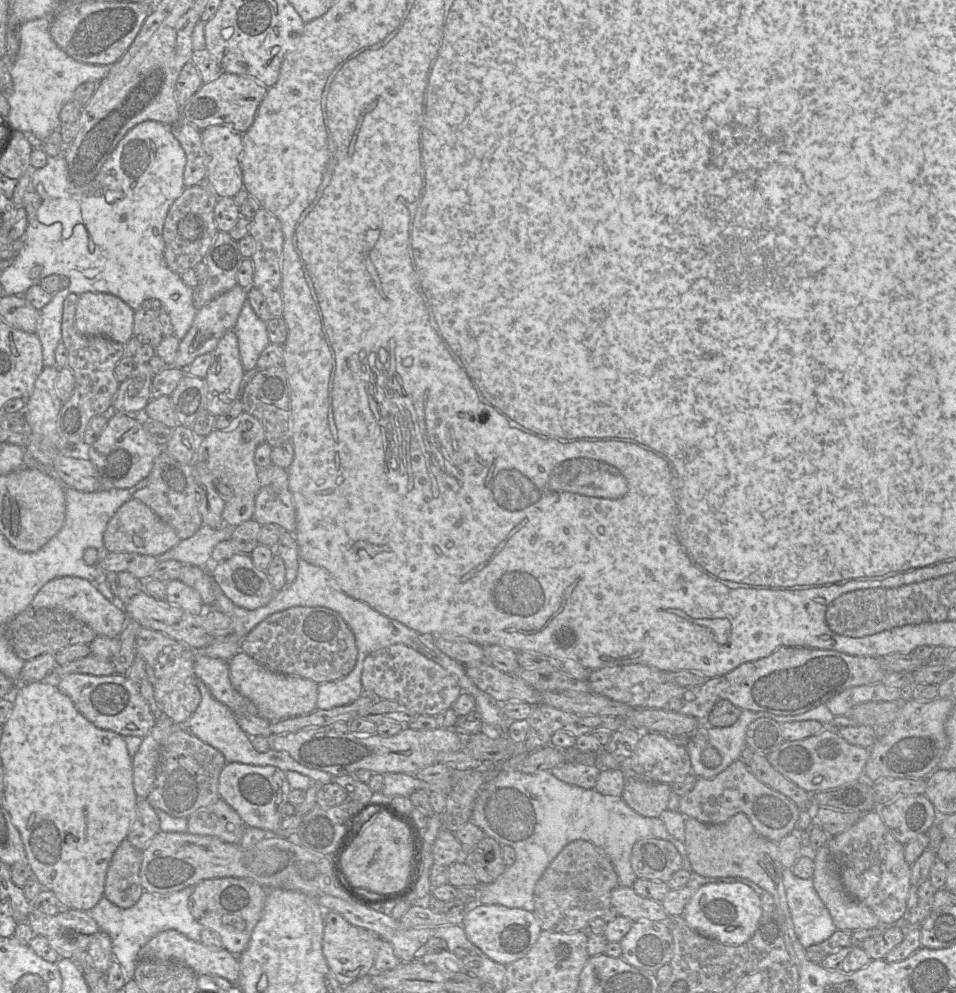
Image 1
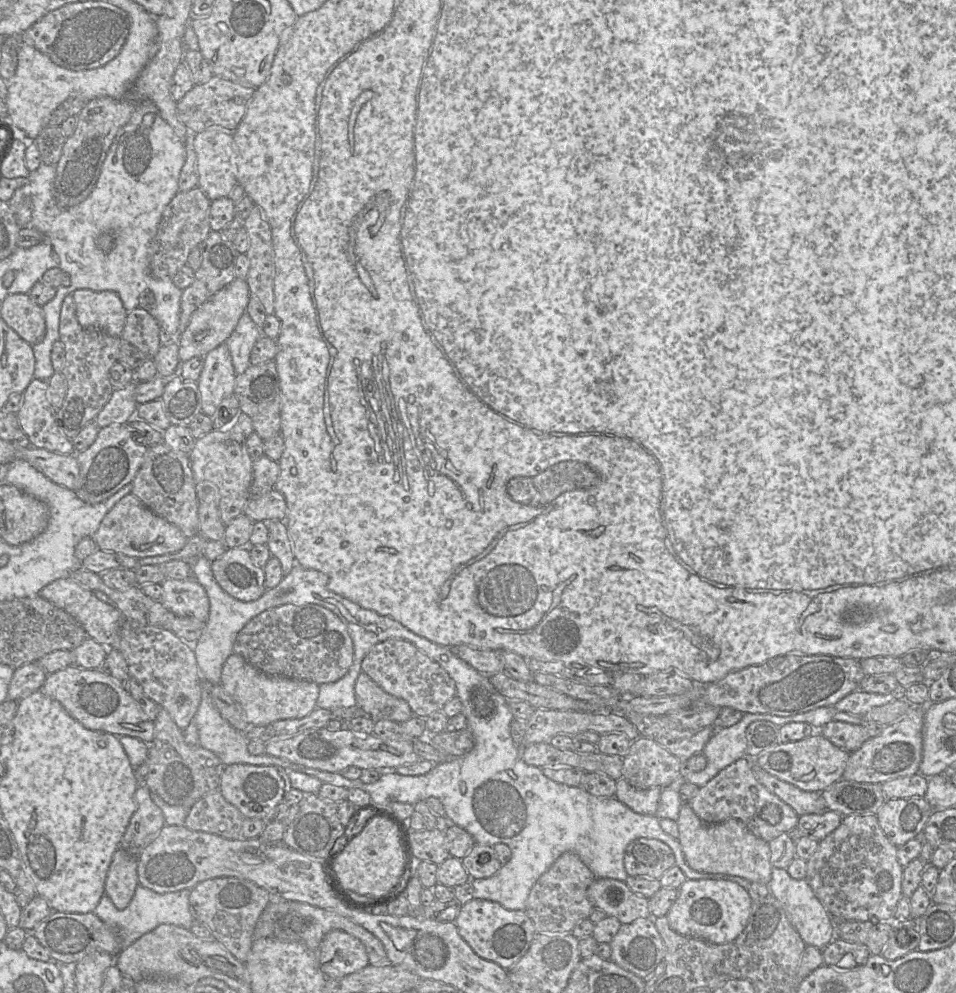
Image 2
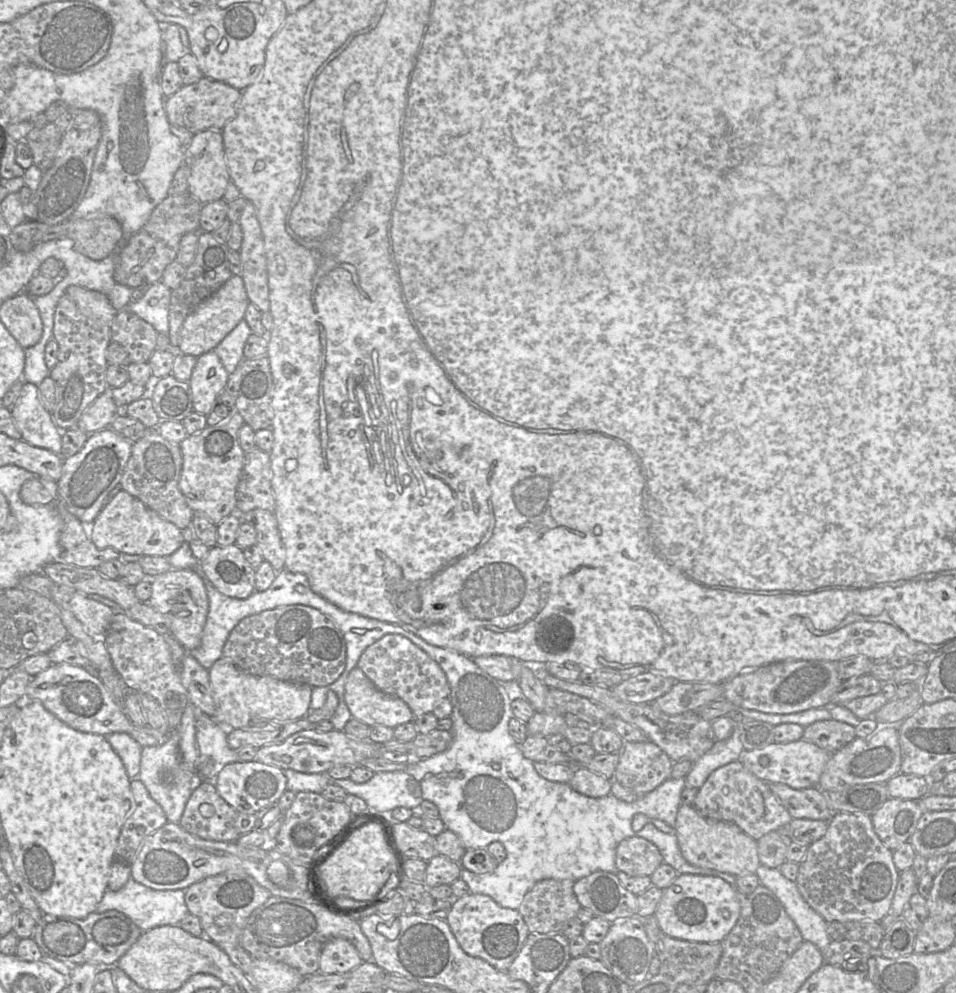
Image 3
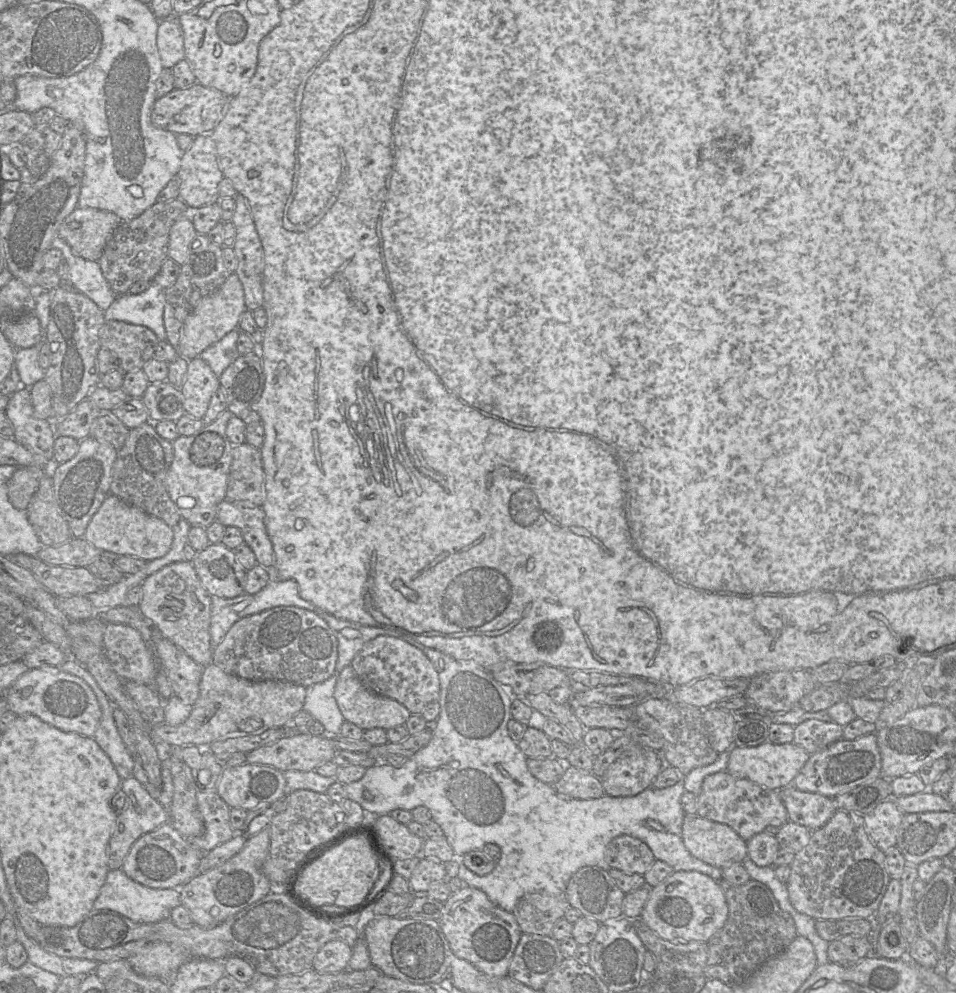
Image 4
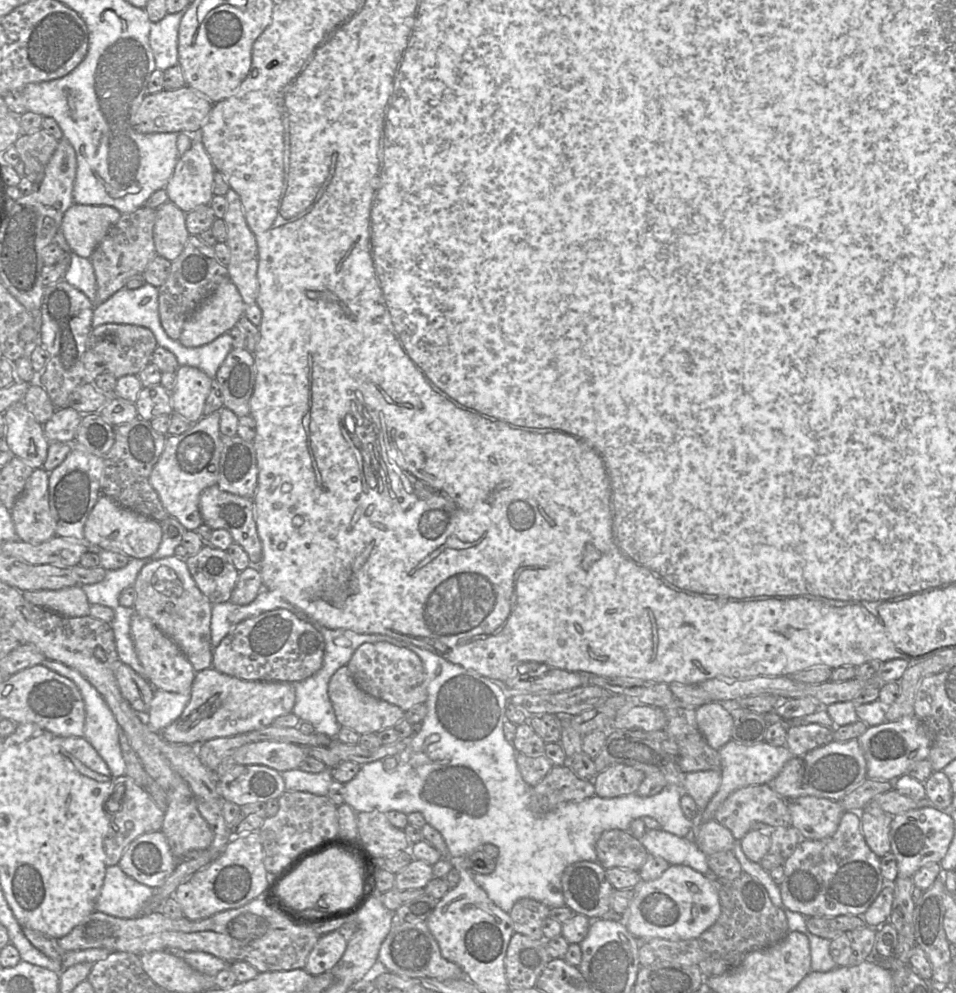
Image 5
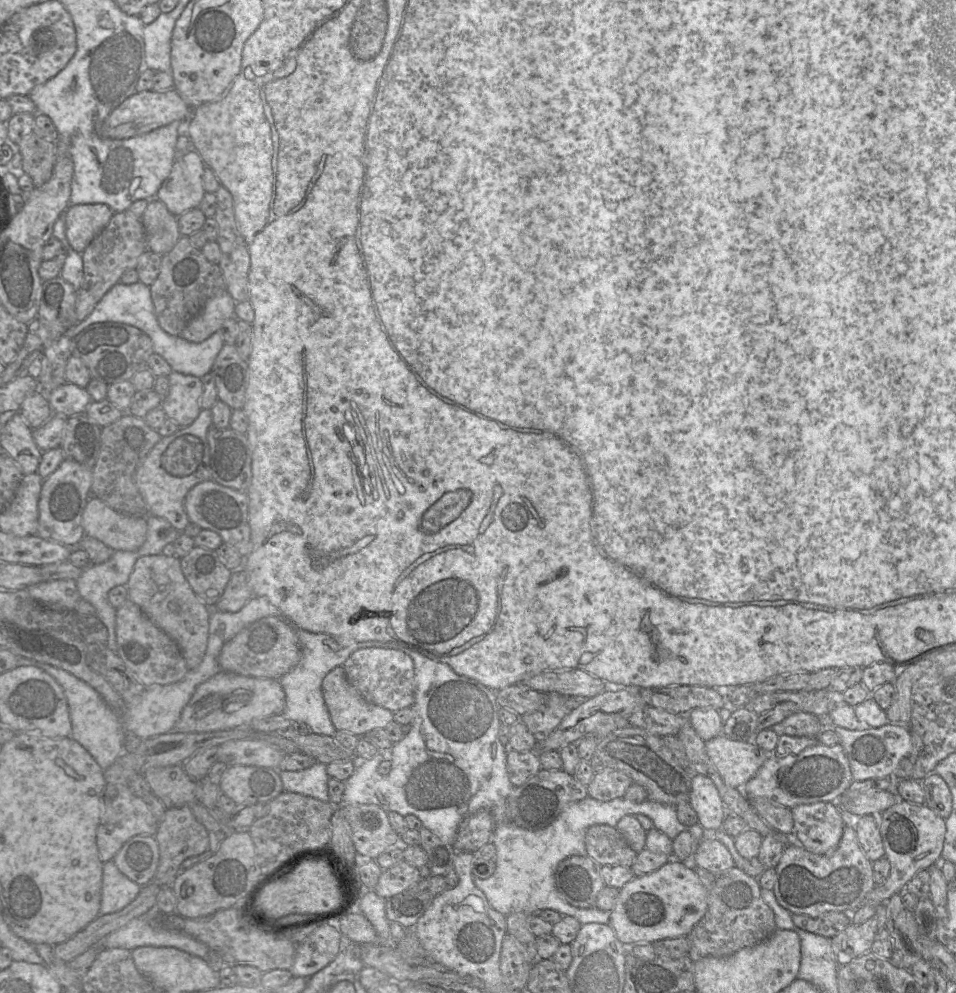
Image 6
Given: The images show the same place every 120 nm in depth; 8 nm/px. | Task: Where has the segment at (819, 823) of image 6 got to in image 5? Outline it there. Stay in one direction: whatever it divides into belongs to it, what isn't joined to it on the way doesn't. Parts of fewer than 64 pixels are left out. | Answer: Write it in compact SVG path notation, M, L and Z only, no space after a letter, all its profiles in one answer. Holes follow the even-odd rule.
M816 796L785 799L791 825L799 830L802 840L821 840L832 836L845 812L841 801Z

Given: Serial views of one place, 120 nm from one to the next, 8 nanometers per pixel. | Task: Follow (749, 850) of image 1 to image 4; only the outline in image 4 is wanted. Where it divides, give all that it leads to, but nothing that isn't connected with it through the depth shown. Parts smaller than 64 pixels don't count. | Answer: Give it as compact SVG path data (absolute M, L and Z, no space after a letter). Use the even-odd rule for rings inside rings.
M685 813L681 837L695 858L718 868L742 863L748 856L746 841L736 831L697 813Z

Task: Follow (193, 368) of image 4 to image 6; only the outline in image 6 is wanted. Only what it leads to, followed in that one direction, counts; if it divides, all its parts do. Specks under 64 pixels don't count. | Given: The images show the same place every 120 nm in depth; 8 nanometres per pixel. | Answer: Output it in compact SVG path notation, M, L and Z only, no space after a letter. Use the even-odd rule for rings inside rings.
M174 372L168 376L169 391L161 408L180 428L192 424L201 412L203 384L199 377Z

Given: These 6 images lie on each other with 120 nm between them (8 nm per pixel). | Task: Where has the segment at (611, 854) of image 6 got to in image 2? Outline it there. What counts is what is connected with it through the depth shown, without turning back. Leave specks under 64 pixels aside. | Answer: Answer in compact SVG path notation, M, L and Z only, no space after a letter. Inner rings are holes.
M638 838L626 847L624 867L629 876L660 879L674 865L676 860L672 849L661 840Z

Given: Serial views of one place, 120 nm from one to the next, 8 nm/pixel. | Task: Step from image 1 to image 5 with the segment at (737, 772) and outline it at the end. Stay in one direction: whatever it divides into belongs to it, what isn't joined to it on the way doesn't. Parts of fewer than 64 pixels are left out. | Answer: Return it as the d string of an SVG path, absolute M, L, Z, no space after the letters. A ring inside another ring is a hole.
M756 784L740 788L730 794L715 813L714 820L730 830L733 837L740 841L756 822L773 827L789 827L791 815L787 801L777 794L768 784Z

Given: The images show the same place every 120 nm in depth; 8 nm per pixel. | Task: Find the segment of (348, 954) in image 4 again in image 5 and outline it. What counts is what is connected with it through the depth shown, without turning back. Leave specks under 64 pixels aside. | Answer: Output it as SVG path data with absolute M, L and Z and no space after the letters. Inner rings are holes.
M338 930L320 936L303 969L311 976L331 971L343 956L346 947L347 940Z

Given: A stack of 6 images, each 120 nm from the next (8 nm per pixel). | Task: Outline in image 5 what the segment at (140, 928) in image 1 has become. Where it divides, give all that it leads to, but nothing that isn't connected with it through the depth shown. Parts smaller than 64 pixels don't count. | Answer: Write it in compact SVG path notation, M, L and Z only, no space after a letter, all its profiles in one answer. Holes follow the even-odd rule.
M118 865L106 866L95 910L117 918L137 918L153 893L154 889L126 875Z

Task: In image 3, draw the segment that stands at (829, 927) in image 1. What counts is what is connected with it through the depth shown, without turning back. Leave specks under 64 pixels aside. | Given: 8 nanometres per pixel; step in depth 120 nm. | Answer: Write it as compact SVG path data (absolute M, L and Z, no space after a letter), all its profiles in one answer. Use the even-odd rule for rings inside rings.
M762 864L755 874L760 884L770 889L780 900L803 939L815 944L821 952L825 951L831 942L827 921L805 901L796 881L787 879L779 868L769 868Z

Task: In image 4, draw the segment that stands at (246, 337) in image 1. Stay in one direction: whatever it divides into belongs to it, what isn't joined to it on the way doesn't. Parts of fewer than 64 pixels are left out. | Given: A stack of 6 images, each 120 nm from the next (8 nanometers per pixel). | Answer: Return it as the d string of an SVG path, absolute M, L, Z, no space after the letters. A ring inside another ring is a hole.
M238 328L228 332L222 339L206 348L199 355L208 363L217 377L240 356L236 346L239 333Z

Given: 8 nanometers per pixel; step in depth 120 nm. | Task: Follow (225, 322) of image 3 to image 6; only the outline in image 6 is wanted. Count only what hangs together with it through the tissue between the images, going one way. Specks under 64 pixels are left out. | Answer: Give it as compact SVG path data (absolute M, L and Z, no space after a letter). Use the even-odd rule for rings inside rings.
M222 291L203 306L181 332L181 337L189 342L200 343L217 332L226 319L235 316L236 302L226 291Z

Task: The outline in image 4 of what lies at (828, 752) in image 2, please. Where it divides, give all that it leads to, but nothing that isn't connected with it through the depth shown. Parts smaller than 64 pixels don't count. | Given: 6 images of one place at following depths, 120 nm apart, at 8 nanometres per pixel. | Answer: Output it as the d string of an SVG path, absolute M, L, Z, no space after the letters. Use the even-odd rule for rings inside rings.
M766 741L755 747L732 746L726 771L737 778L748 779L765 788L780 790L792 784L809 757L810 754L803 747L793 742L775 744Z

